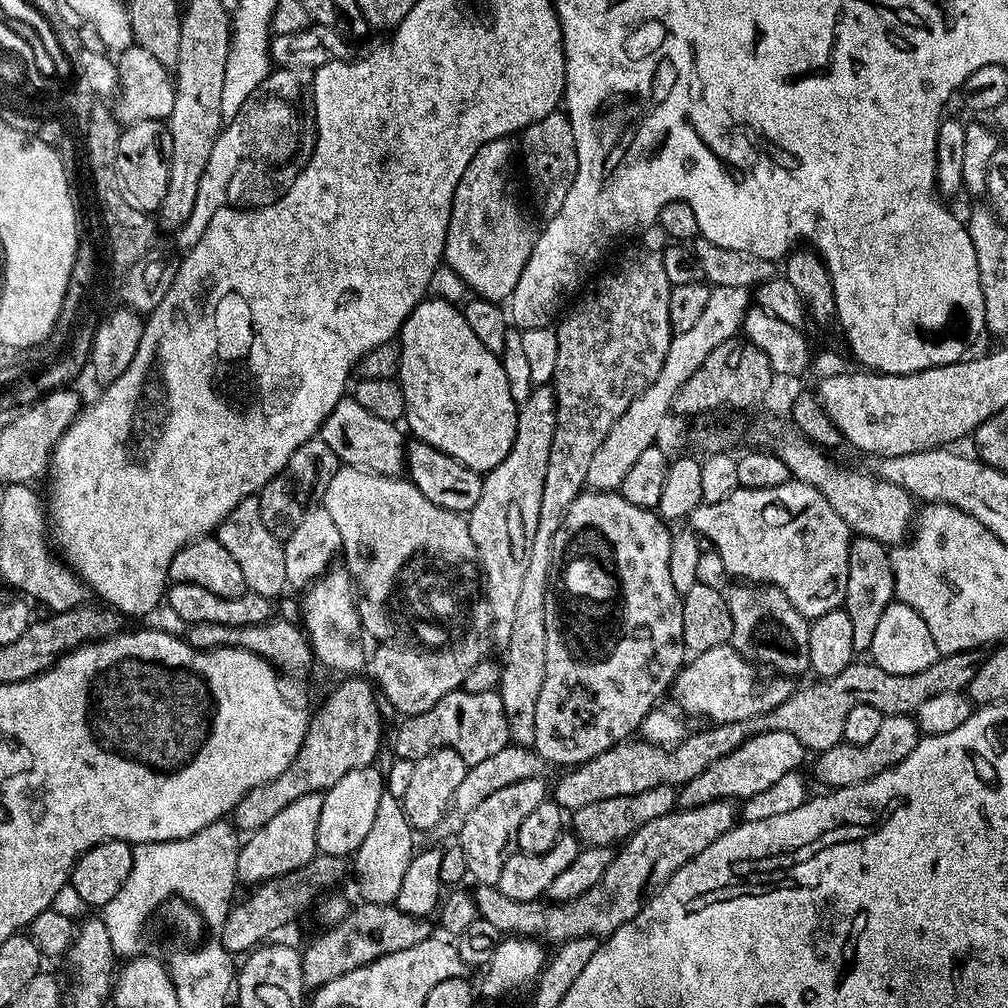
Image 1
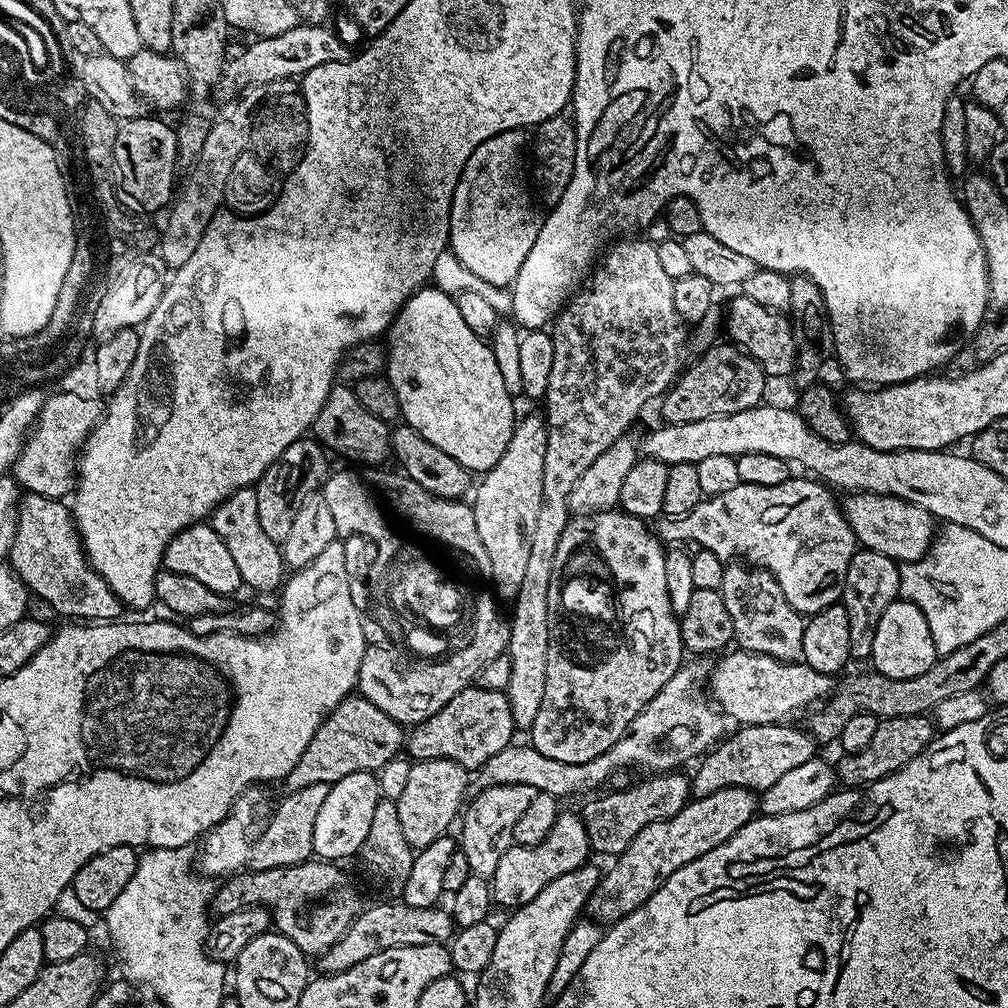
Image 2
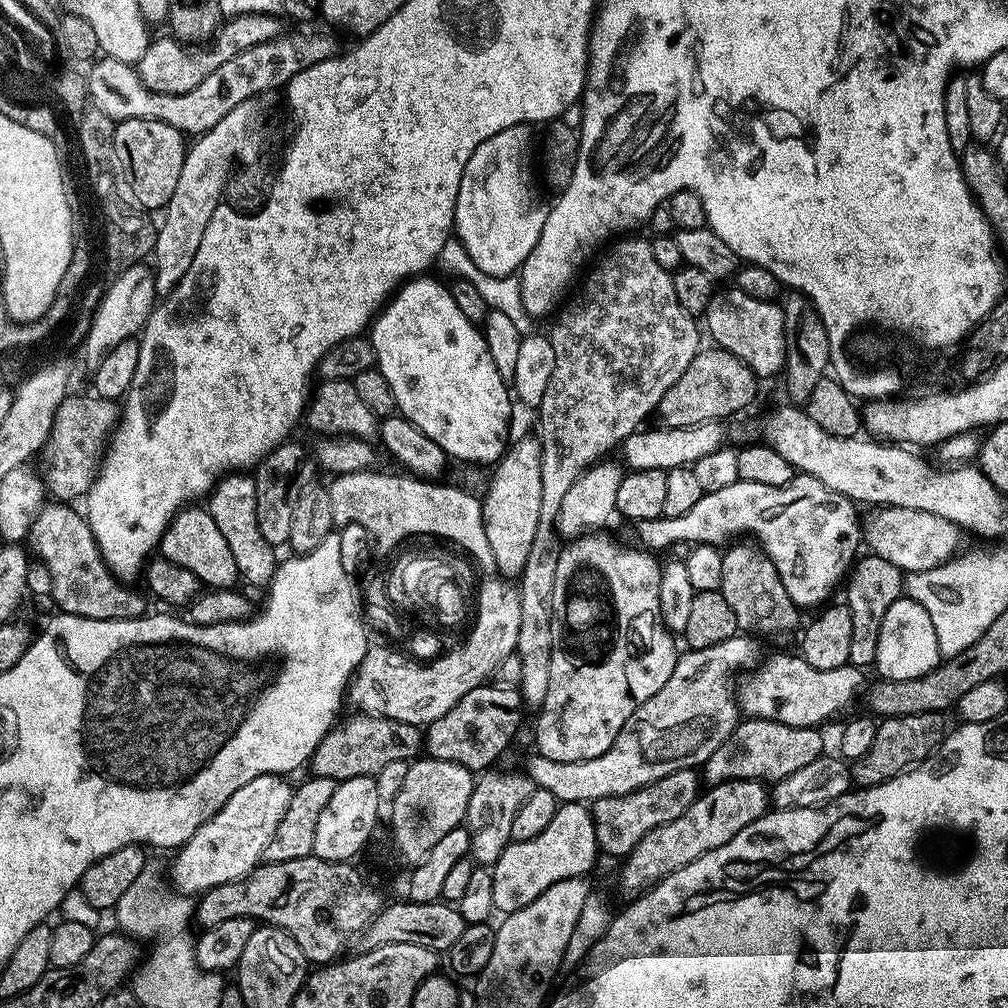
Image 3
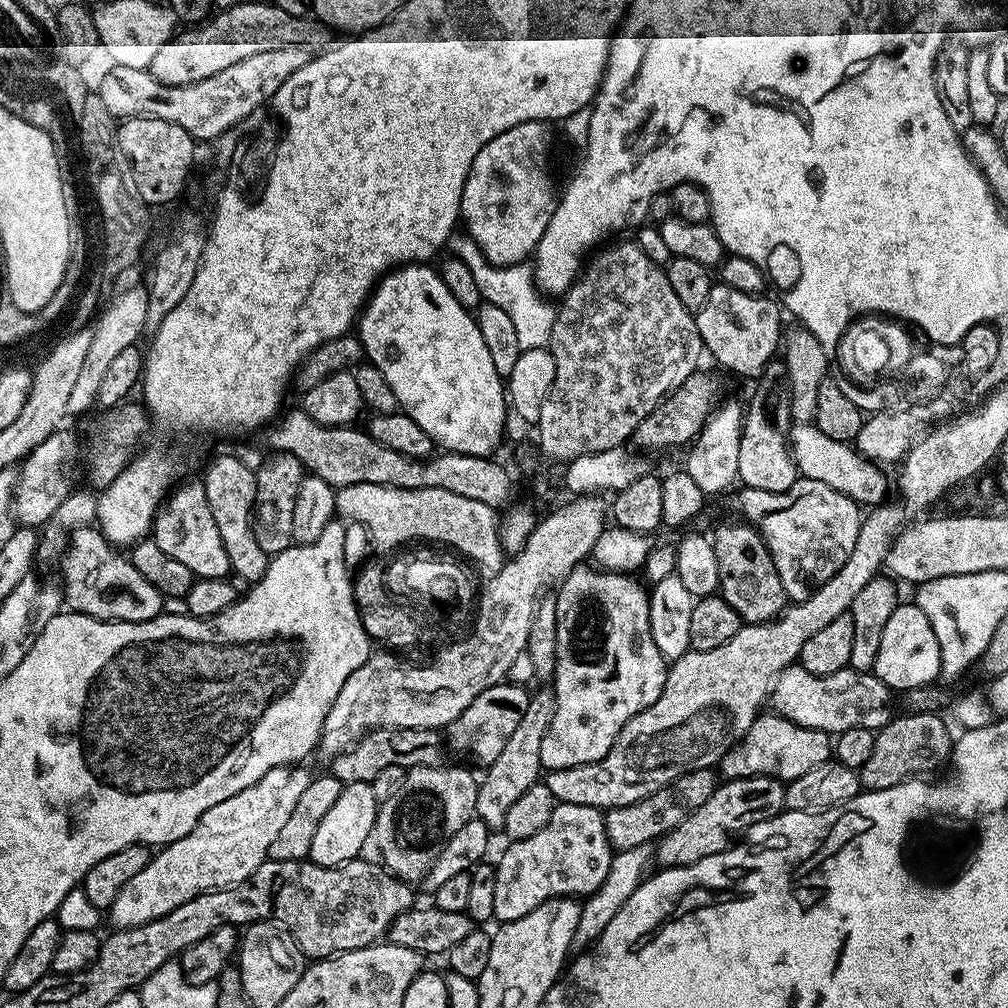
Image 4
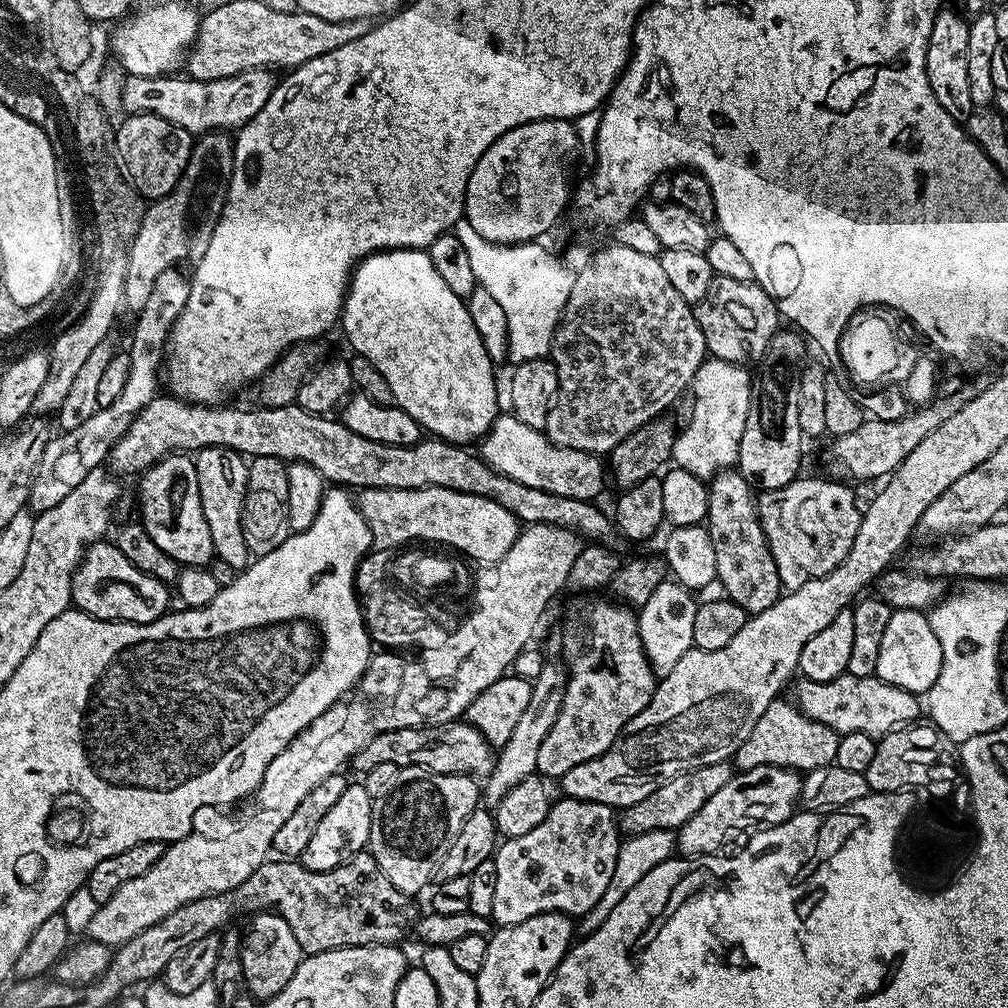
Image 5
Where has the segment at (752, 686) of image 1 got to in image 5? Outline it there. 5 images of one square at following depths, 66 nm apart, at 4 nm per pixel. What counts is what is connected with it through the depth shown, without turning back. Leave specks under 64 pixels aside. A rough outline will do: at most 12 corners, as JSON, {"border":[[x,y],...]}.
{"border":[[875,676],[797,679],[794,703],[838,733],[917,723],[922,700]]}

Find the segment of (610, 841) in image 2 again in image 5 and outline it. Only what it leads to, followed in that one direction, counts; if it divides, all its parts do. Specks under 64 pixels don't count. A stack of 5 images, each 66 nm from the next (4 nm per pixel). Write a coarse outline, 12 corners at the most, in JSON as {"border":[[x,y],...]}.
{"border":[[726,760],[686,770],[623,809],[625,837],[678,830],[730,782]]}

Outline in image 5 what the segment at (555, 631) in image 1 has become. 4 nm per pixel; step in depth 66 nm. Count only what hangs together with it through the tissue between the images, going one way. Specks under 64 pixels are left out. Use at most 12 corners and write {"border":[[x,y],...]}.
{"border":[[577,595],[568,685],[538,750],[559,778],[601,756],[656,692],[637,613]]}

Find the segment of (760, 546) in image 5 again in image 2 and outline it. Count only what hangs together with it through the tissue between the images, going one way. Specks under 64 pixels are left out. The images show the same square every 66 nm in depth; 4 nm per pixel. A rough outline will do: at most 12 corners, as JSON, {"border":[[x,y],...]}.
{"border":[[725,563],[743,651],[803,657],[805,617],[766,569]]}

